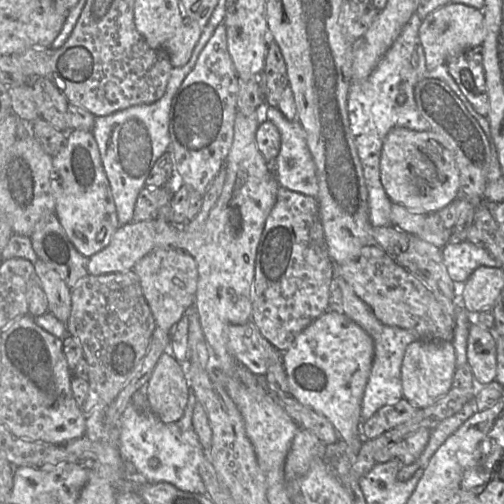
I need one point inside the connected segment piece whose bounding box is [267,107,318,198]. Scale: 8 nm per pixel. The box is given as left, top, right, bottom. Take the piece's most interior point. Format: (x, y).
(294, 169)

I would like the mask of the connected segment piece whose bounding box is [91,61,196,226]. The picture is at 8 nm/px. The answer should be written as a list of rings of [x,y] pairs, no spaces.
[[[188,61],[184,66],[174,67],[165,94],[156,102],[131,106],[94,119],[91,133],[99,149],[120,226],[133,221],[138,194],[146,186],[146,179],[156,161],[168,151],[170,146],[168,125],[172,98],[195,63],[196,61]]]

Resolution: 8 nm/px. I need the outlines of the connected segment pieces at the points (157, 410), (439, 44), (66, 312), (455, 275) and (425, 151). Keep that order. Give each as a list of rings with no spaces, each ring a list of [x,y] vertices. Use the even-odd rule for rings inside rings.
[[[166,352],[160,356],[144,390],[151,411],[161,422],[175,422],[184,414],[189,383],[174,356]]]
[[[450,2],[436,9],[421,20],[419,40],[425,55],[427,69],[446,65],[463,51],[481,46],[485,38],[483,14],[480,10],[464,4]]]
[[[38,258],[33,265],[35,277],[46,294],[49,312],[66,324],[71,314],[71,288],[56,270],[41,259]]]
[[[468,241],[448,243],[441,249],[443,263],[454,283],[464,283],[479,267],[501,268],[481,246]]]
[[[392,129],[383,141],[380,178],[392,203],[416,213],[439,212],[461,196],[459,172],[450,146],[431,130]]]

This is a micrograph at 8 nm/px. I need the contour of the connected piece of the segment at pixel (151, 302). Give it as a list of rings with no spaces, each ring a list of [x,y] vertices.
[[[155,248],[148,254],[146,254],[143,258],[141,258],[133,267],[132,271],[138,276],[139,282],[142,288],[143,295],[145,297],[145,300],[151,310],[151,313],[155,319],[156,325],[160,327],[161,329],[167,331],[170,336],[171,330],[174,328],[174,326],[179,322],[179,320],[184,316],[186,310],[193,305],[194,299],[195,299],[195,294],[197,291],[197,285],[198,285],[198,270],[197,270],[197,264],[194,258],[189,255],[188,253],[182,251],[182,250],[177,250],[177,249],[172,249],[172,248]]]

